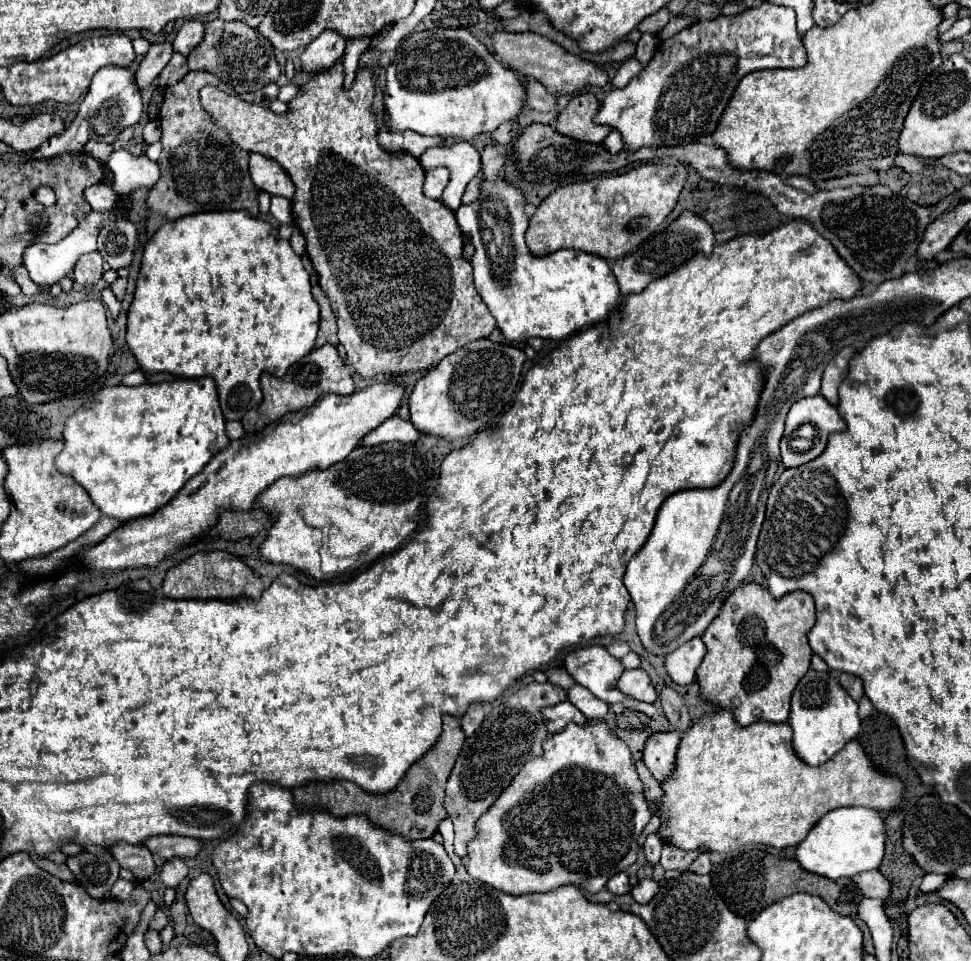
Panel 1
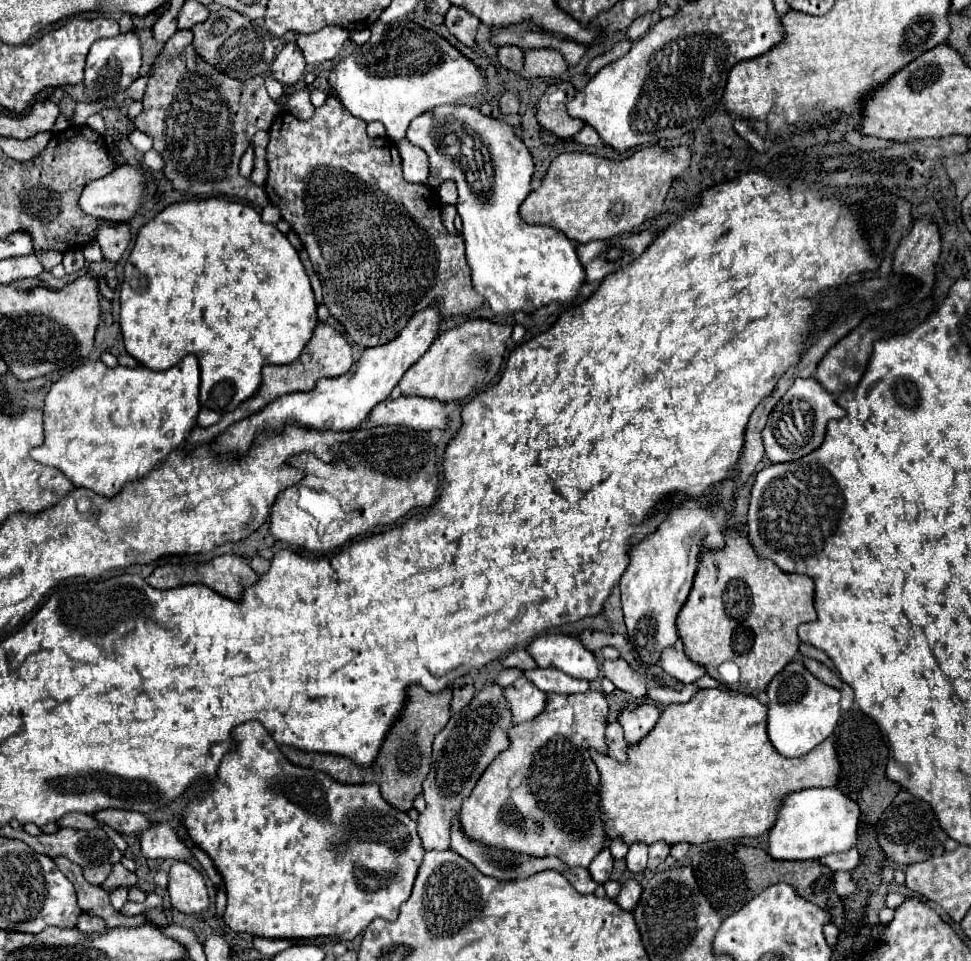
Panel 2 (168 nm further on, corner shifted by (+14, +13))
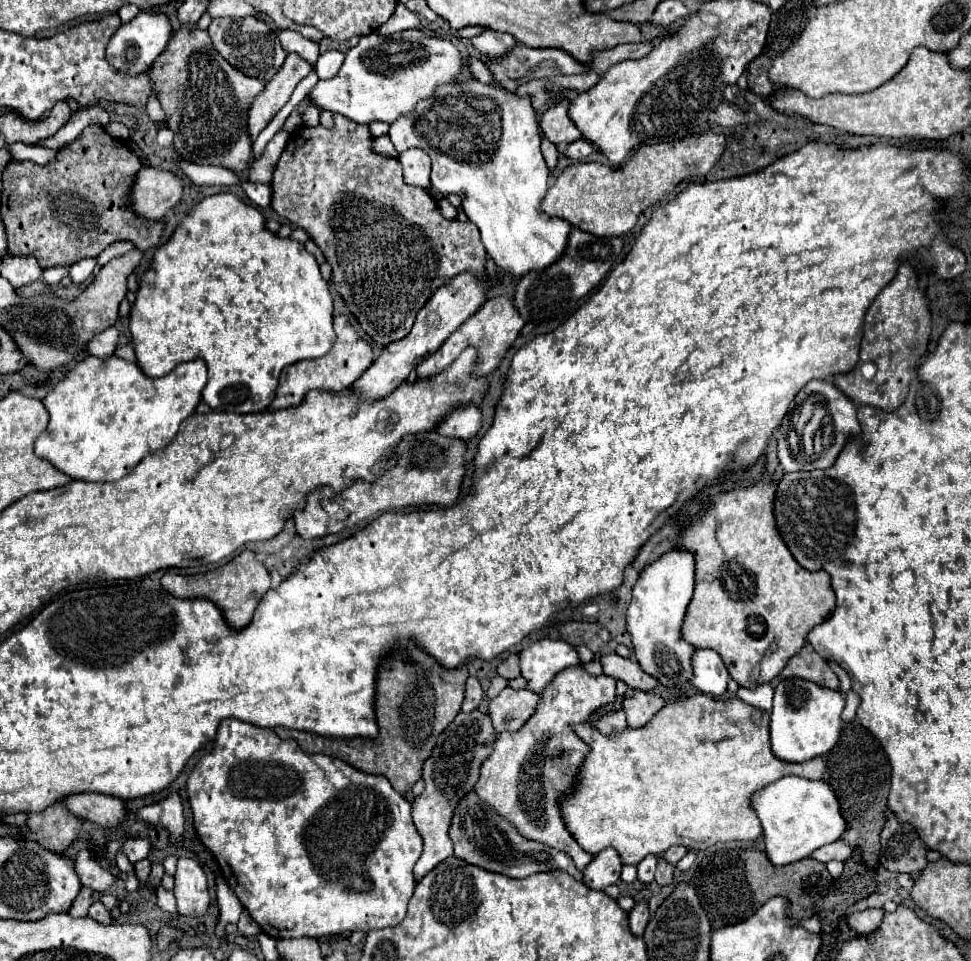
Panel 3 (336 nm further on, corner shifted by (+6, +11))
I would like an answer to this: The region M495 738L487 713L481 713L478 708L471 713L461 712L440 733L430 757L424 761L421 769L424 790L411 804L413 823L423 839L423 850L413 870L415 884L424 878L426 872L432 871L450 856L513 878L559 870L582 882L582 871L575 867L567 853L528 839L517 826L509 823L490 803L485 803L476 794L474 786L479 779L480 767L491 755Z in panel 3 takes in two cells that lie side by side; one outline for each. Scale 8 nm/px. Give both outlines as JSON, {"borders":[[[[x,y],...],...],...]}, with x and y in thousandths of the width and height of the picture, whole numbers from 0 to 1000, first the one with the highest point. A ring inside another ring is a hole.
{"borders":[[[[488,738],[485,742],[475,741],[451,766],[443,788],[437,792],[434,811],[437,822],[423,837],[423,849],[430,868],[436,873],[436,884],[426,901],[427,920],[439,907],[467,891],[467,878],[462,870],[464,848],[478,827],[488,822],[493,811],[496,793],[506,786],[511,764],[502,742]]],[[[484,823],[473,832],[464,848],[462,864],[467,878],[467,891],[479,898],[495,902],[507,908],[516,908],[528,914],[539,914],[565,905],[576,905],[599,918],[599,906],[591,900],[590,894],[580,886],[574,886],[557,877],[544,873],[533,865],[532,860],[513,847],[505,836],[492,829],[490,823]]]]}

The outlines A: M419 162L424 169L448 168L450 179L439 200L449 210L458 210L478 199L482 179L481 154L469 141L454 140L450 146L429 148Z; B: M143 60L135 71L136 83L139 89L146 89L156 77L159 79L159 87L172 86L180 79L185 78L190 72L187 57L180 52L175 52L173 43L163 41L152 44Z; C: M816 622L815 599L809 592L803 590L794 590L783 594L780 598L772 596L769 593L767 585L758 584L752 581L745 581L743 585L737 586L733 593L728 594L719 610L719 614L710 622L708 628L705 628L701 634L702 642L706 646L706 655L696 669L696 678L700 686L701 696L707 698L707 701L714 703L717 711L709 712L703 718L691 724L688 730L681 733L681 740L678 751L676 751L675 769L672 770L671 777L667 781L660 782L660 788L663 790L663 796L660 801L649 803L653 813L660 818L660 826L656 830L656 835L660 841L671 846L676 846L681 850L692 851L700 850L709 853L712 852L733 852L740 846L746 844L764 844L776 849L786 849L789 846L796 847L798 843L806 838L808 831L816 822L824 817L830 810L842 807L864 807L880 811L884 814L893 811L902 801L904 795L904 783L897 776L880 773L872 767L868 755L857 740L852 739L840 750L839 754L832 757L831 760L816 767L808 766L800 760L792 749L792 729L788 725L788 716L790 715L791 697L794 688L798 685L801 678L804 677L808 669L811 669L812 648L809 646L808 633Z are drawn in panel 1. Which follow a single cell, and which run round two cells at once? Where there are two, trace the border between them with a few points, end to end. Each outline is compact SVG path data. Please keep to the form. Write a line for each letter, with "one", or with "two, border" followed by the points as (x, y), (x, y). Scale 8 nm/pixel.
A: two, border (479, 175), (477, 174), (465, 186), (460, 199), (462, 205)
B: two, border (174, 51), (167, 64), (159, 72), (158, 77)
C: two, border (717, 709), (729, 709), (741, 725), (748, 725), (757, 720), (787, 721)

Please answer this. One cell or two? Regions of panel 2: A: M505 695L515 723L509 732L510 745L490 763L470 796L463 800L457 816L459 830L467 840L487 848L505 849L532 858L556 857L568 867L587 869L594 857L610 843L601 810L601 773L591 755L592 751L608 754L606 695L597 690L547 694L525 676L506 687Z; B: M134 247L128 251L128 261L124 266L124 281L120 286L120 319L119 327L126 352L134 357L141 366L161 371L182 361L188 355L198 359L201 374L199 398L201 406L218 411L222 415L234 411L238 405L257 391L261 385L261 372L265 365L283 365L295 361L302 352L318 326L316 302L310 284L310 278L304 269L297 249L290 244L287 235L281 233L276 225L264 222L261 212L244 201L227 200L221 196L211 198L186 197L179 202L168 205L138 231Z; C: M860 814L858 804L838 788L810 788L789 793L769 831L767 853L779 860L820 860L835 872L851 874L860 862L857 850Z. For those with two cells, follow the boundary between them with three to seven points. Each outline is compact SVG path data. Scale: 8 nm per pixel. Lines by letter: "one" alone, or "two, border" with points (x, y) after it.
A: two, border (548, 694), (545, 706), (541, 712), (531, 720), (515, 724)
B: one
C: two, border (856, 848), (828, 853), (818, 859)

